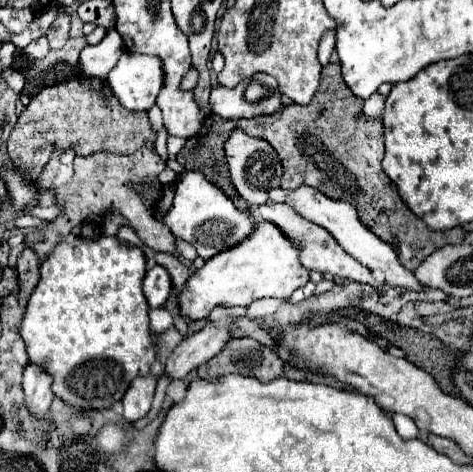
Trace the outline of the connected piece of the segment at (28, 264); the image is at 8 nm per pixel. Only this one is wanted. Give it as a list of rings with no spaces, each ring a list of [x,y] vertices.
[[[25,248],[17,258],[17,278],[19,278],[19,300],[21,308],[27,304],[33,288],[39,282],[39,260],[31,248]]]

